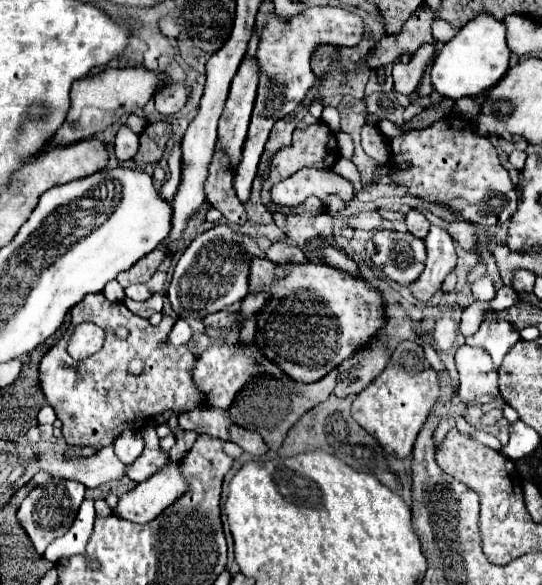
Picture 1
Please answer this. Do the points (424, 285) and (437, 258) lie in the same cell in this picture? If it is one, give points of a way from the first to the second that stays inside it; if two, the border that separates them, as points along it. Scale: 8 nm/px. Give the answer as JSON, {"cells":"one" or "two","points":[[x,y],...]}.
{"cells":"one","points":[[430,284]]}

